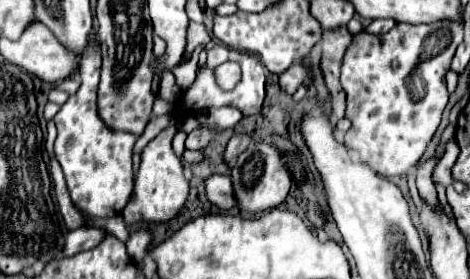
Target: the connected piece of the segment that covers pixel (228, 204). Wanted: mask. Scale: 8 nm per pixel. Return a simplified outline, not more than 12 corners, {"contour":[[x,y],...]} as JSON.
{"contour":[[230,176],[206,180],[208,200],[228,210],[234,206]]}

